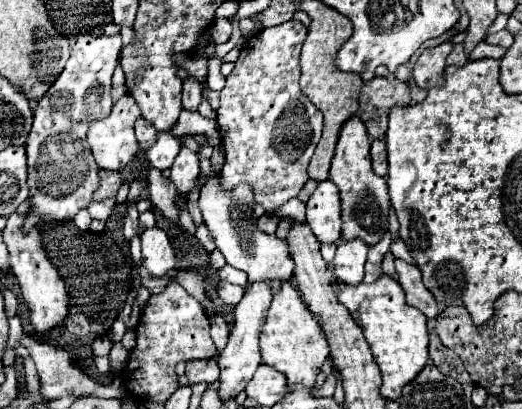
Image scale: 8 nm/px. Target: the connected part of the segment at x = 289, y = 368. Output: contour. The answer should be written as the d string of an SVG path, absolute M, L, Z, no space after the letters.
M287 280L281 282L281 290L271 300L265 324L259 334L259 348L263 364L273 366L279 372L285 372L289 386L297 382L307 388L313 388L321 364L329 356L329 344L323 336L323 330L319 328L317 318L313 318L307 304L301 300L299 290L293 288Z

